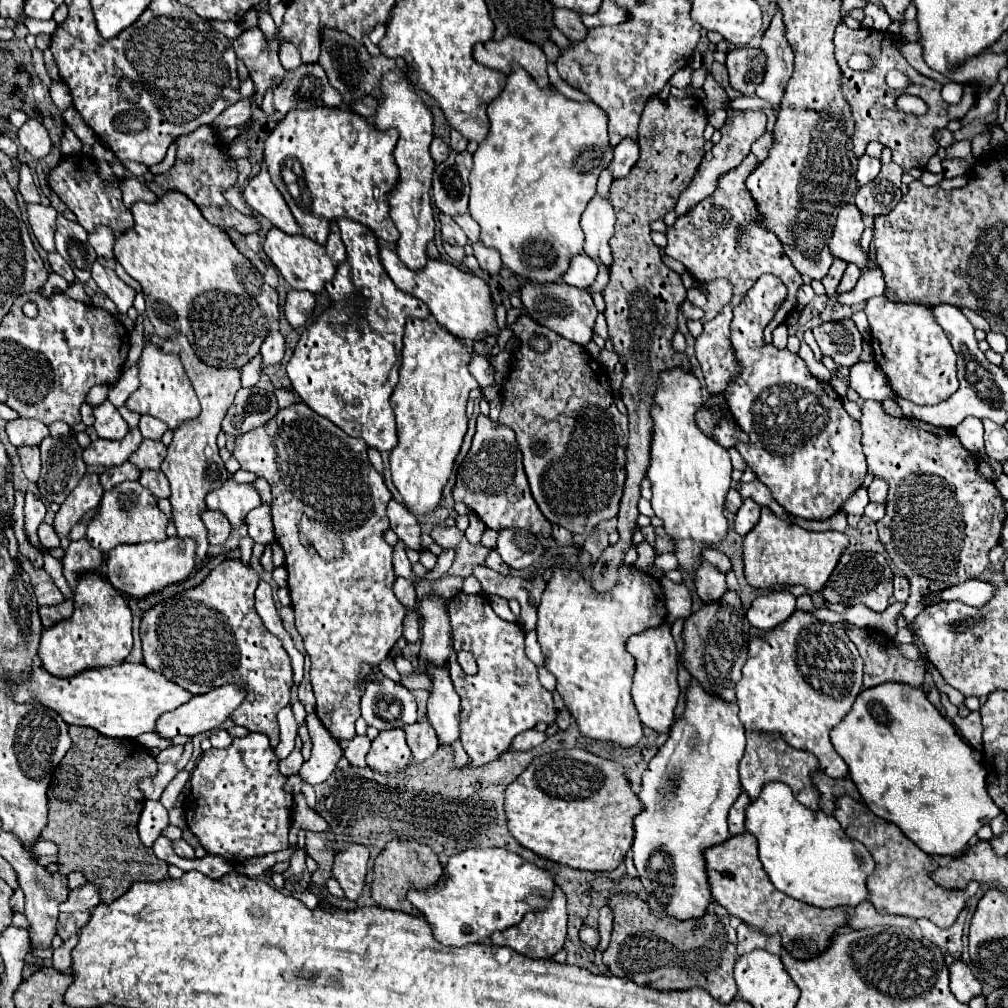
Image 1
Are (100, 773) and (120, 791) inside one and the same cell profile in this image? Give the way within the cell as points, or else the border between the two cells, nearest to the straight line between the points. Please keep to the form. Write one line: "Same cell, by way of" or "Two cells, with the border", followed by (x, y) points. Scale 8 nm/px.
Same cell, by way of (108, 784)

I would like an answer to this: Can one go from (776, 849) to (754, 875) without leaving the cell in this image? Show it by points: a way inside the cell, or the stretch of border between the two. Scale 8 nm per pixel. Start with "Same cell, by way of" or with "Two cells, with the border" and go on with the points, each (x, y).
Two cells, with the border (745, 831), (755, 836), (755, 839), (758, 841), (759, 859), (764, 865), (764, 870), (768, 873), (772, 884), (780, 892), (789, 896)

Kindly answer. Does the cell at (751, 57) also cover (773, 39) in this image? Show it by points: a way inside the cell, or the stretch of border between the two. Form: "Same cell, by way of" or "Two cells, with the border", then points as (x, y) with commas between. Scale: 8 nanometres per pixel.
Two cells, with the border (755, 94), (756, 88), (762, 83), (763, 77), (765, 76), (766, 67), (766, 55), (762, 52), (762, 50), (760, 50), (760, 48)

